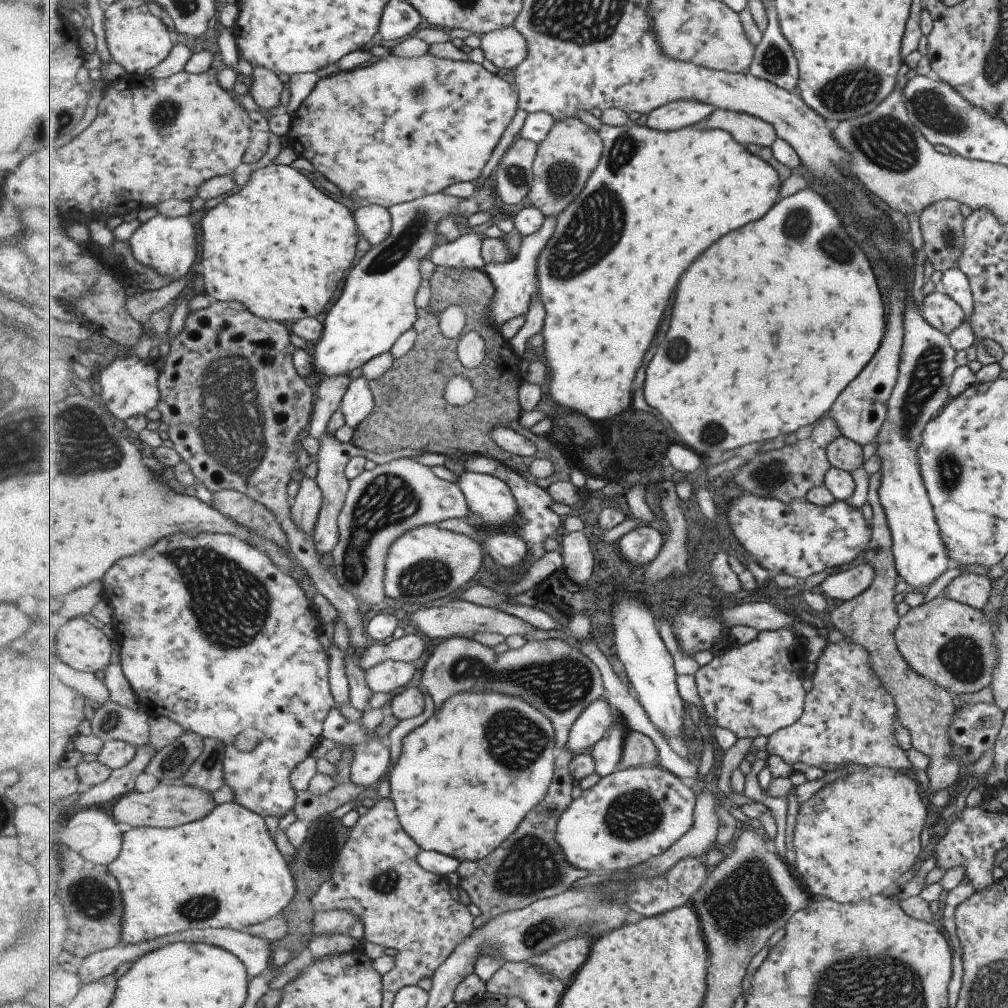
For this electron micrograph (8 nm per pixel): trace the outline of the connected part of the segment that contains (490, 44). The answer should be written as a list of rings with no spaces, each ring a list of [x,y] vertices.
[[[514,26],[487,33],[481,37],[480,48],[485,59],[495,67],[513,71],[527,59],[529,45]]]

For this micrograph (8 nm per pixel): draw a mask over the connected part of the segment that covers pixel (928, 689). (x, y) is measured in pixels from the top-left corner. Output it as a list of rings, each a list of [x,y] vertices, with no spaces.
[[[880,470],[871,474],[868,479],[867,503],[873,512],[870,528],[870,540],[865,549],[863,563],[868,563],[874,571],[871,585],[855,598],[843,601],[835,606],[829,614],[830,622],[839,631],[847,643],[860,645],[870,653],[870,664],[873,673],[879,678],[881,685],[892,697],[896,709],[897,724],[905,728],[911,735],[911,747],[929,759],[927,769],[927,791],[938,792],[940,789],[951,791],[962,780],[959,772],[958,757],[952,750],[946,736],[946,728],[953,713],[953,695],[942,687],[936,686],[929,680],[918,676],[908,668],[906,661],[899,655],[894,642],[894,633],[898,626],[898,617],[895,613],[896,605],[893,602],[894,587],[898,575],[892,556],[890,531],[886,524],[886,517],[879,503],[877,490],[881,481]]]

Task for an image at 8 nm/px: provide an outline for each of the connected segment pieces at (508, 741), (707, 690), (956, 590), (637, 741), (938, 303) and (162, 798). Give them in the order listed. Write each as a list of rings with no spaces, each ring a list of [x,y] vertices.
[[[475,690],[447,700],[441,711],[403,738],[401,756],[390,772],[390,798],[407,834],[425,851],[478,862],[495,853],[551,789],[558,746],[553,722],[522,697]]]
[[[784,627],[759,632],[753,641],[725,651],[696,672],[698,690],[707,716],[713,717],[719,726],[730,730],[738,738],[750,736],[754,739],[761,735],[769,738],[775,732],[791,727],[803,717],[806,709],[806,693],[801,683],[807,663],[806,646],[793,629]]]
[[[963,573],[951,580],[942,593],[953,601],[981,611],[990,597],[990,583],[987,576]]]
[[[630,730],[624,743],[624,752],[620,765],[622,769],[653,765],[659,760],[656,743],[645,734]]]
[[[939,289],[924,296],[919,312],[928,326],[939,330],[943,335],[948,335],[959,327],[964,316],[961,308]]]
[[[160,783],[152,792],[131,792],[123,796],[113,806],[112,815],[117,823],[128,825],[132,829],[142,827],[173,828],[205,818],[215,810],[211,793],[185,784]]]

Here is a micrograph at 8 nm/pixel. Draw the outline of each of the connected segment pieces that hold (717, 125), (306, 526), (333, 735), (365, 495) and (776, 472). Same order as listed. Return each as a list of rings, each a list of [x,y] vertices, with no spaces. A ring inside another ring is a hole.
[[[716,109],[704,129],[720,129],[729,132],[741,145],[772,147],[778,140],[778,133],[773,125],[758,117],[738,111]]]
[[[300,478],[300,489],[292,505],[296,524],[307,533],[314,533],[324,502],[323,490],[316,478]]]
[[[335,706],[334,710],[327,716],[325,724],[323,724],[323,732],[321,732],[321,737],[323,739],[328,739],[334,741],[340,748],[350,749],[353,752],[354,758],[351,762],[351,780],[357,785],[363,785],[368,789],[368,793],[375,785],[377,780],[380,780],[387,772],[389,764],[391,764],[391,752],[389,752],[389,742],[387,738],[380,737],[379,735],[374,735],[375,728],[369,730],[365,728],[363,720],[358,719],[357,721],[351,721],[347,719],[341,712],[339,708]]]
[[[410,458],[390,461],[376,466],[373,470],[364,471],[350,482],[350,490],[339,516],[338,526],[340,540],[332,551],[333,570],[346,590],[349,590],[361,603],[369,603],[373,608],[377,604],[388,604],[384,590],[386,579],[386,561],[391,548],[411,530],[437,525],[448,519],[463,519],[469,516],[469,505],[466,494],[457,483],[451,484],[437,478],[430,467],[423,466]]]
[[[824,417],[811,435],[805,440],[785,445],[779,450],[771,450],[757,454],[744,466],[733,471],[734,482],[741,487],[741,491],[759,497],[774,497],[783,503],[790,504],[794,501],[805,501],[807,492],[825,484],[826,473],[830,471],[830,462],[826,458],[826,448],[841,436],[835,420]]]

